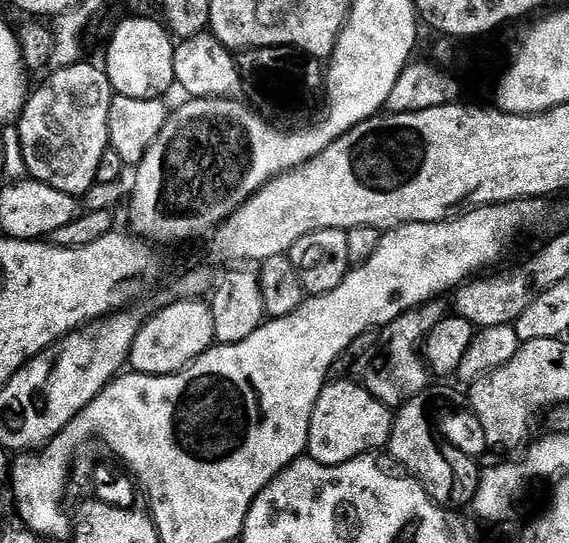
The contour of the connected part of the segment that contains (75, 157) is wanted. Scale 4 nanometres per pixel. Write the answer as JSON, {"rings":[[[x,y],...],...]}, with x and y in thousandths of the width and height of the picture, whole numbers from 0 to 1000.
{"rings":[[[142,110],[97,127],[81,153],[46,182],[39,214],[28,227],[40,274],[46,319],[114,357],[156,359],[169,337],[176,287],[193,274],[190,199],[197,168],[185,127]]]}

